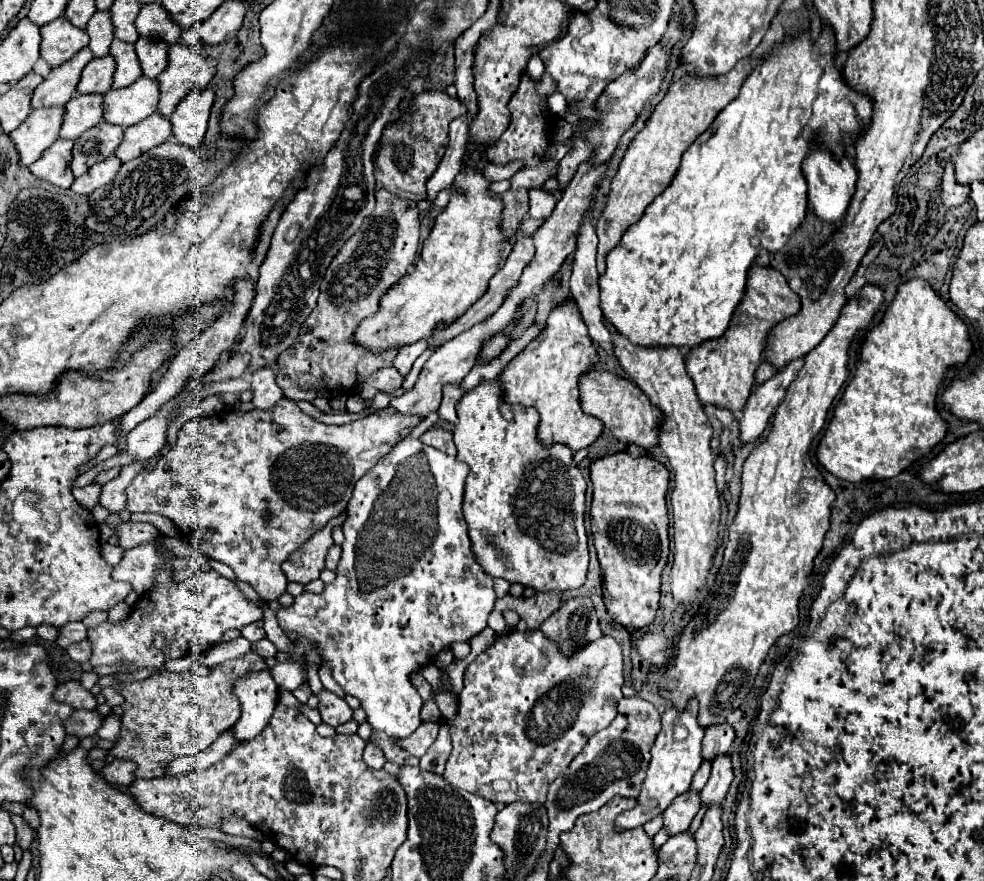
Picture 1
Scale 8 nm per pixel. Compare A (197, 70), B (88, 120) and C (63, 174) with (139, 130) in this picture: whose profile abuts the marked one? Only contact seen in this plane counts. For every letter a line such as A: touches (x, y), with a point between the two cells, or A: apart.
A: touches (162, 115)
B: apart
C: apart

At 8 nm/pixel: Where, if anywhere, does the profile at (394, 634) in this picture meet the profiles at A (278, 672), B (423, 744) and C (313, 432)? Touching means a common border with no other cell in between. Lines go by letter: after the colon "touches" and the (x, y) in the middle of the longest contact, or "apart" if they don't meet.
A: touches (292, 662)
B: touches (409, 735)
C: touches (367, 471)

